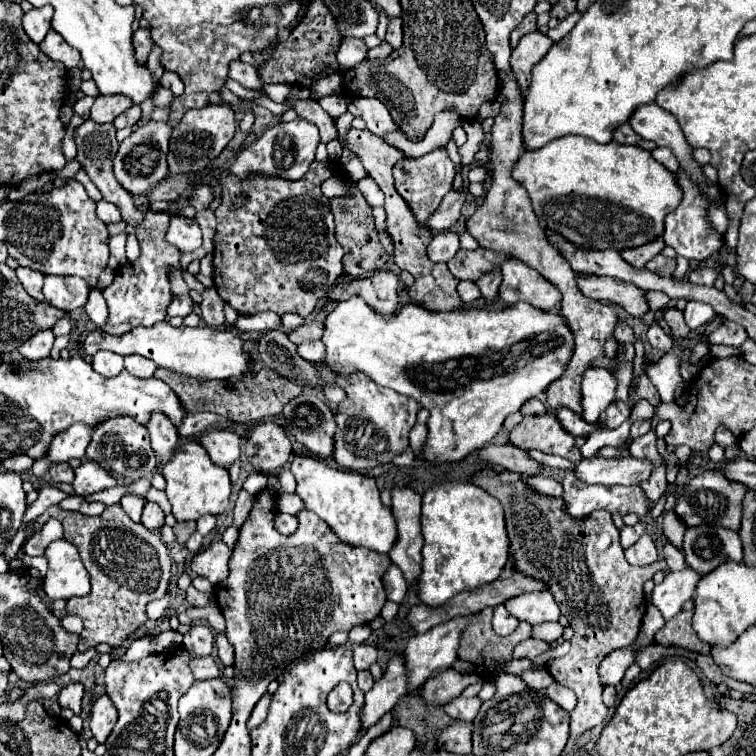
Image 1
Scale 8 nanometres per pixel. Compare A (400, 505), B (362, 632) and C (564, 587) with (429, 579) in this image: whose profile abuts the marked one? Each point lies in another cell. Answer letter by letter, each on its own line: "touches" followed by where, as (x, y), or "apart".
A: touches (422, 539)
B: apart
C: touches (502, 509)

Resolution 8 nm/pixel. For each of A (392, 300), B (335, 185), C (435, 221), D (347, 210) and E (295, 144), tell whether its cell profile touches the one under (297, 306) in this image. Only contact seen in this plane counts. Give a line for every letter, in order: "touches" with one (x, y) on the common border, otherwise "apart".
A: touches (330, 288)
B: touches (320, 187)
C: apart
D: touches (336, 238)
E: touches (270, 178)

